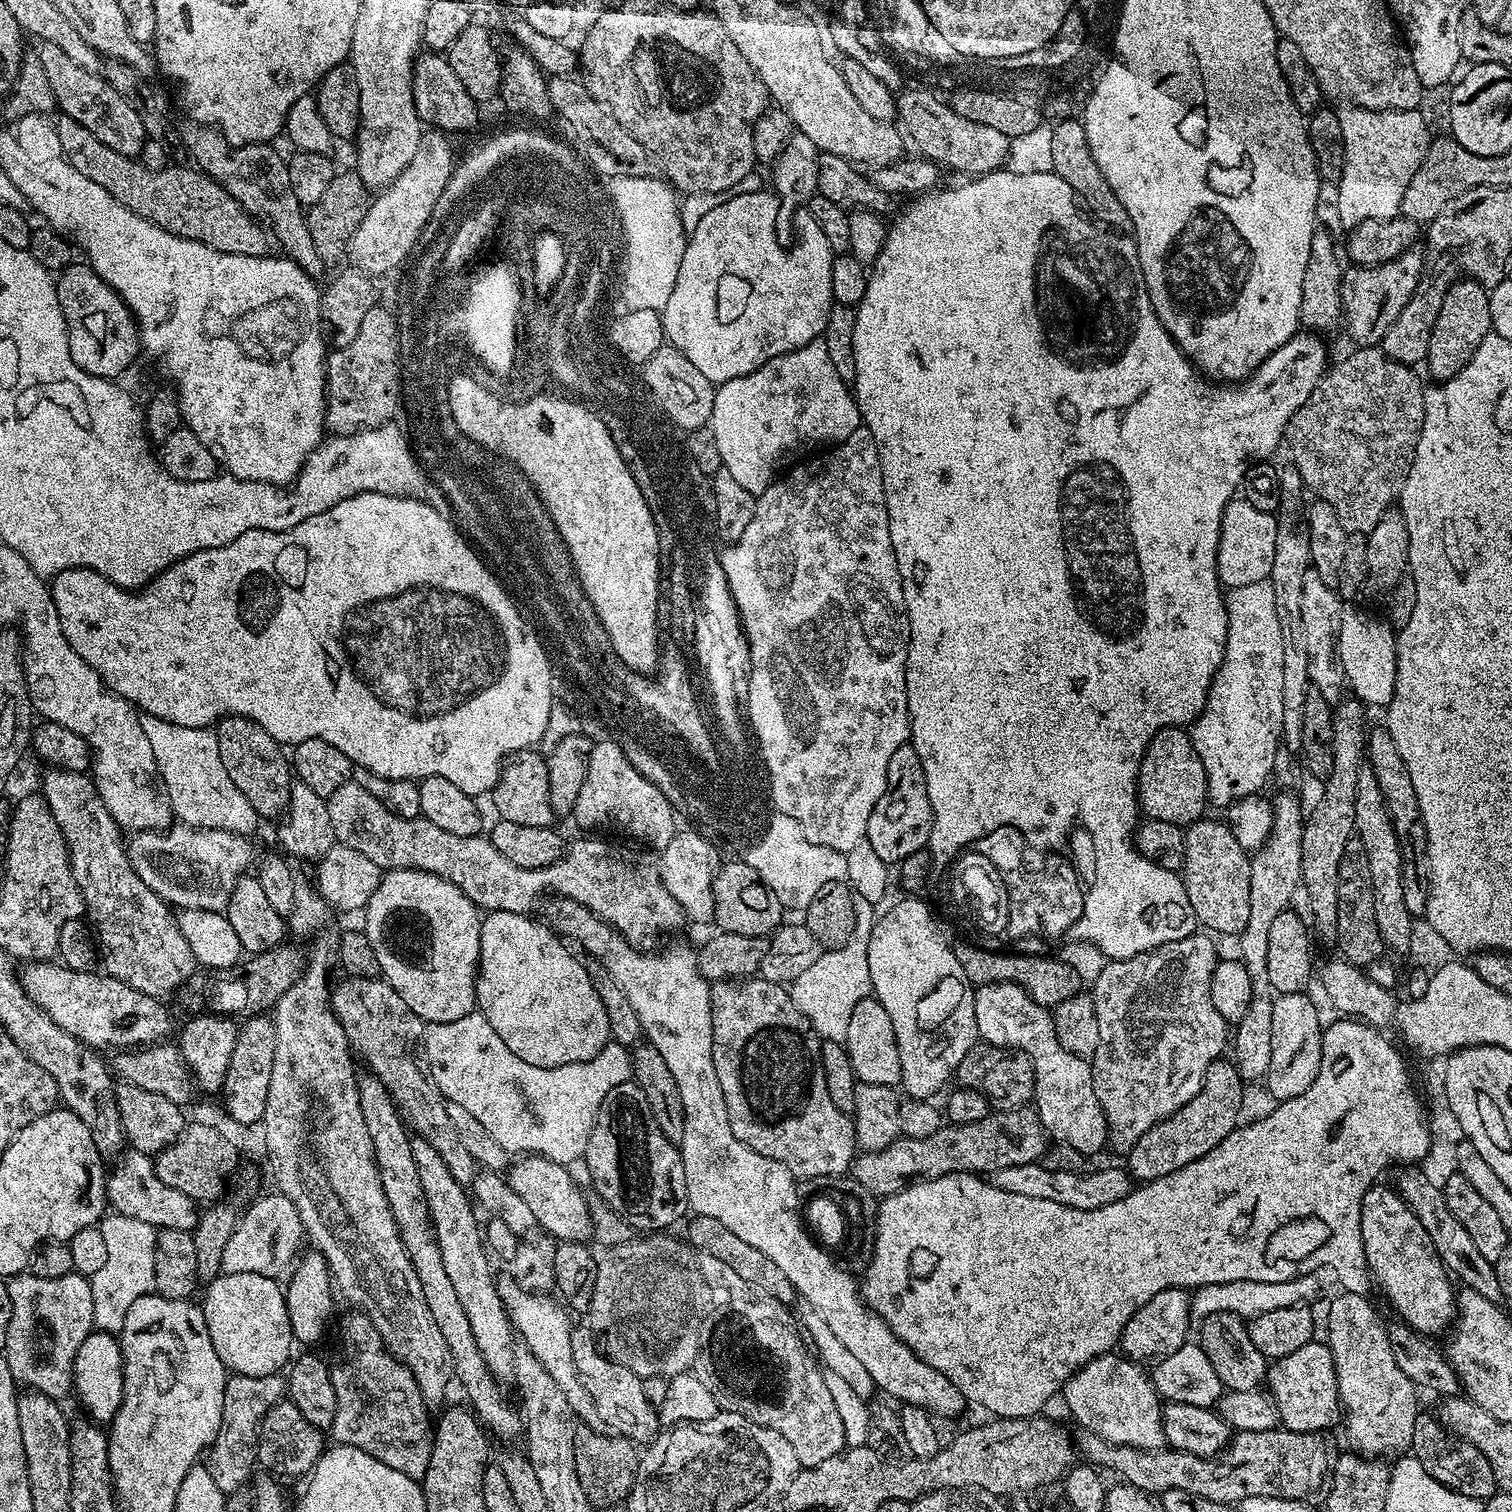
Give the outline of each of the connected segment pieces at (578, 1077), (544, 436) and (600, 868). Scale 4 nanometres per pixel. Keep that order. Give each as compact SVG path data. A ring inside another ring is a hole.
M473 1010L466 1014L466 1018L458 1018L454 1022L428 1024L424 1029L424 1052L432 1067L434 1082L438 1082L445 1101L474 1114L474 1118L490 1130L492 1137L509 1154L535 1154L565 1166L571 1165L571 1160L579 1161L583 1157L606 1094L610 1094L614 1086L622 1086L632 1080L629 1049L615 1042L605 1044L594 1058L586 1062L570 1062L570 1066L553 1068L530 1066L530 1062L522 1062L522 1058L518 1058L518 1054L514 1054L514 1050L510 1050L498 1034L494 1034L494 1026L486 1022L479 1010Z
M456 380L456 384L452 384L452 412L456 412L456 420L459 422L460 428L464 428L464 432L468 432L468 436L473 436L476 440L484 440L484 444L488 444L488 448L496 448L496 452L504 452L504 456L512 456L512 460L516 460L516 464L520 464L520 468L524 468L524 472L532 472L532 480L536 480L536 488L540 488L540 492L544 492L548 508L552 508L552 517L556 520L556 524L560 524L560 533L564 535L564 540L568 540L572 556L576 556L572 565L579 574L585 595L588 596L593 609L600 617L617 658L632 671L652 674L657 671L656 663L660 660L660 650L662 650L661 636L656 629L658 613L662 608L658 530L654 526L654 518L650 514L646 498L639 489L639 482L633 478L631 470L623 460L622 454L619 453L618 446L615 445L615 438L610 435L595 411L592 413L590 409L575 404L573 400L572 398L567 398L564 402L561 400L531 400L530 403L524 404L524 408L512 408L512 404L496 404L496 400L492 400L492 396L488 396L488 392L480 392L480 388L476 388L476 384L472 384L472 380Z
M349 782L338 786L334 794L326 797L330 810L330 823L334 826L334 834L337 841L350 850L358 850L358 854L366 854L370 862L374 862L381 870L407 870L412 872L429 872L440 880L445 880L445 885L451 886L455 891L466 894L470 902L474 902L477 908L485 913L489 912L523 912L531 913L536 899L543 892L553 888L553 893L561 897L576 900L583 908L588 908L595 916L602 918L607 924L612 925L617 932L623 934L629 941L640 946L648 946L659 932L668 932L676 928L680 923L685 923L686 917L680 904L674 902L670 890L662 882L659 863L647 856L647 851L636 846L629 846L624 842L613 842L608 838L588 838L592 840L576 840L567 845L566 854L560 860L545 868L523 868L514 866L510 858L506 858L492 845L487 835L459 836L450 834L450 830L442 830L442 826L434 826L434 822L423 818L407 820L398 814L394 814L370 790L362 785Z

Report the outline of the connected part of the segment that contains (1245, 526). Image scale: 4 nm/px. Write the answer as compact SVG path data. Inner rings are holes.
M1233 498L1224 508L1218 538L1216 573L1225 589L1250 586L1250 582L1262 582L1271 577L1278 531L1276 519L1275 515L1263 513L1257 507L1250 506L1250 502L1243 498Z

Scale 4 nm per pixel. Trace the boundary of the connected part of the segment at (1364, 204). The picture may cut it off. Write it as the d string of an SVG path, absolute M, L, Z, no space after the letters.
M1339 109L1346 158L1336 192L1336 212L1351 230L1367 220L1392 220L1400 215L1402 194L1418 170L1430 143L1423 111Z

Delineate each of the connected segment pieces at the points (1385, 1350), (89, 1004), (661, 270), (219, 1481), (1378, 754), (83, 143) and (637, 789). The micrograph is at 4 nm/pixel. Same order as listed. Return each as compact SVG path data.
M1347 1290L1341 1293L1328 1304L1326 1343L1336 1367L1342 1425L1357 1453L1373 1458L1394 1458L1411 1447L1414 1418L1418 1414L1418 1388L1402 1370L1398 1370L1385 1321L1380 1321L1371 1299Z
M47 960L28 962L23 967L19 969L18 979L24 993L42 1006L42 1010L62 1026L62 1030L89 1048L132 1050L171 1037L168 1035L172 1032L172 1016L160 1005L163 1003L155 996L147 996L126 986L126 982L118 982L118 978L96 970L75 972L63 962Z
M655 175L643 180L616 180L612 194L620 213L623 213L624 227L628 232L628 275L627 303L634 308L650 308L661 313L670 302L674 282L678 282L678 266L682 266L686 233L680 221L680 204L671 184Z
M229 1375L224 1386L224 1421L216 1440L206 1452L206 1467L214 1486L222 1493L241 1491L248 1479L251 1481L252 1467L257 1467L256 1449L262 1418L279 1400L285 1399L286 1384L279 1375L246 1377Z
M1380 726L1367 733L1366 764L1371 768L1374 778L1378 778L1378 787L1382 790L1382 798L1398 834L1400 853L1405 866L1402 870L1402 895L1406 910L1410 910L1413 918L1423 917L1428 901L1428 870L1427 867L1421 866L1426 856L1424 815L1420 813L1418 794L1414 794L1414 782L1410 782L1410 770L1406 770L1406 762L1402 762L1402 754L1398 754L1398 746L1394 746L1394 738L1388 733L1387 727Z
M63 114L57 115L57 117L57 120L54 120L56 136L60 140L64 157L70 162L70 166L74 166L74 170L78 170L79 173L86 174L86 178L90 178L90 182L96 182L98 186L102 186L102 190L108 190L110 194L114 194L114 198L118 198L118 202L122 202L122 206L134 210L134 214L154 222L159 228L170 234L197 240L223 252L241 252L247 256L265 255L266 248L264 248L264 240L260 234L261 225L249 216L247 210L217 180L211 180L205 172L192 166L187 166L188 168L165 166L159 170L150 170L141 164L139 159L126 154L118 154L114 150L110 150L110 146L106 146L106 142L98 142L98 138L94 138L94 134L90 134L90 130L86 130L78 122L74 122L74 118Z
M600 738L593 743L586 770L586 782L582 784L582 794L578 794L578 802L582 800L592 800L594 824L590 826L598 826L598 834L627 838L641 845L649 844L644 846L656 850L670 846L670 842L677 834L678 817L671 803L658 790L658 786L644 778L642 773L631 765L620 745L613 740Z

